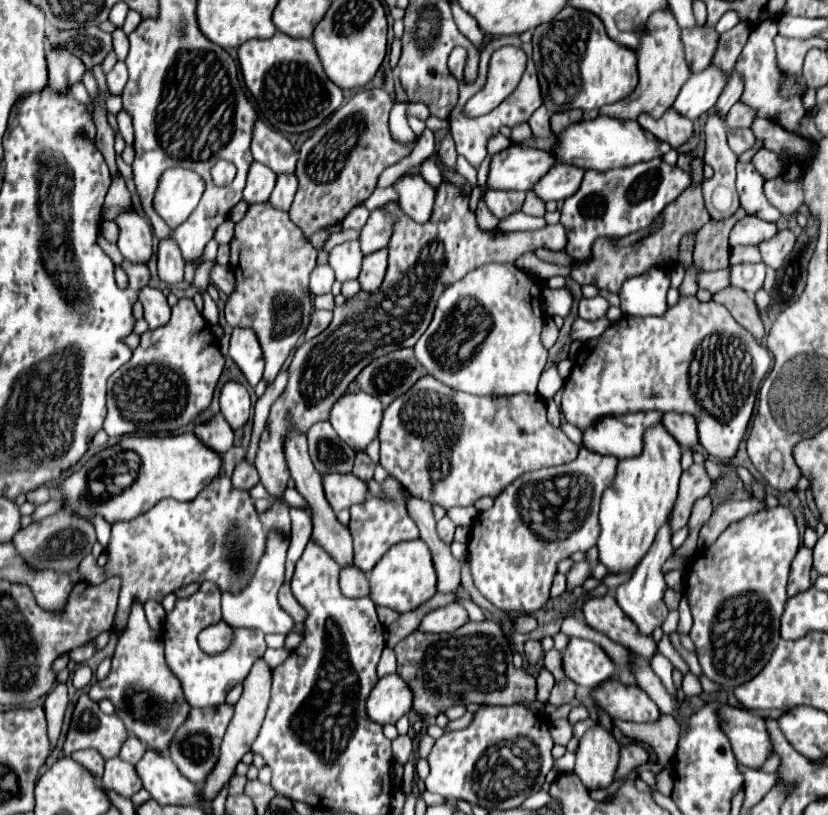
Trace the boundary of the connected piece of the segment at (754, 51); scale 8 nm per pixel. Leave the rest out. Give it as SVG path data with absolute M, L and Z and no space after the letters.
M776 18L760 22L756 28L752 28L750 38L740 54L740 60L736 60L736 72L740 78L744 78L744 94L740 96L740 102L746 104L756 112L756 118L766 118L776 122L780 128L784 128L790 134L800 136L800 122L806 116L806 108L802 104L802 96L796 94L792 98L784 98L780 94L780 84L782 84L782 72L776 62L776 50L774 50L774 36L778 34L776 30Z

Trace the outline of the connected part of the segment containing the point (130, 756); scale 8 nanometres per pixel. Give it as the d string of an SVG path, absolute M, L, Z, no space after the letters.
M128 734L128 738L126 738L126 742L124 742L124 746L122 746L122 750L120 750L120 758L124 760L124 762L130 762L130 764L136 764L138 760L140 760L140 756L144 754L144 744L138 740L138 738L132 738L132 734Z

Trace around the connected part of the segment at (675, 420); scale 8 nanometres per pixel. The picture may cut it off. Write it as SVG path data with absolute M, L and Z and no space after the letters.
M664 414L664 428L676 438L676 442L684 448L694 448L698 444L698 430L696 430L696 418L692 414Z

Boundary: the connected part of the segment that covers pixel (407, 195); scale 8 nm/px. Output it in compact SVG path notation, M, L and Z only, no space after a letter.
M402 174L392 188L398 194L400 208L416 222L426 222L434 206L434 188L420 174Z

